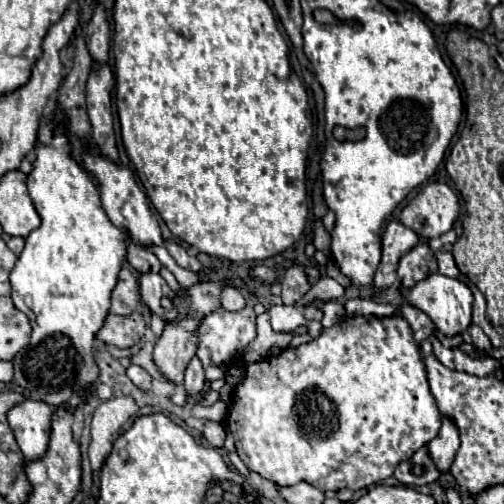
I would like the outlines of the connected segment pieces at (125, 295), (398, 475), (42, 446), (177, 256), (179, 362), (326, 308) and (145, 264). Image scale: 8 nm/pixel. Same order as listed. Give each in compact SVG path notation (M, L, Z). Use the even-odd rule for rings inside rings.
M124 265L119 272L117 284L112 292L110 313L116 315L130 315L140 301L138 281L134 273Z
M422 447L420 451L416 451L410 459L402 461L396 469L394 469L394 479L398 479L402 485L408 487L420 487L420 485L430 485L440 477L440 471L436 469L436 465L432 463L428 449Z
M26 399L8 411L8 423L14 431L18 447L24 453L26 463L40 459L46 453L50 443L52 417L52 407L44 407L44 403L36 403L34 399Z
M166 241L166 249L168 249L168 253L174 257L174 261L176 261L180 267L190 269L190 271L202 271L200 261L198 261L196 257L188 255L188 253L186 253L186 249L184 249L184 247L180 247L178 243L174 243L174 241Z
M184 319L184 323L166 325L152 353L158 371L176 387L170 399L180 407L186 405L186 391L182 385L184 371L196 353L194 329L196 329L196 319Z
M326 301L326 303L318 303L318 307L322 309L324 317L322 317L322 327L332 327L336 325L342 317L344 317L344 305L342 301Z
M126 241L126 263L130 263L132 269L136 269L138 273L146 273L146 271L160 271L160 261L156 259L154 253Z

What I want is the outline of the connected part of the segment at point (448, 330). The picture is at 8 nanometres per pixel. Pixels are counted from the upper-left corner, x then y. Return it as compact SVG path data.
M432 273L426 279L418 281L412 291L410 291L410 303L424 311L436 325L436 329L448 337L466 331L466 327L470 325L470 313L472 313L472 291L468 289L466 283L462 283L460 279L442 275L442 273Z

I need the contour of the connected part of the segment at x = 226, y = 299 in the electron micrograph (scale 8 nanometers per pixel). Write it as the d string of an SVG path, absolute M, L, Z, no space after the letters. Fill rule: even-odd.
M230 285L222 289L222 297L220 299L222 299L222 307L228 309L228 311L238 311L240 307L246 305L242 293L236 287L230 287Z

